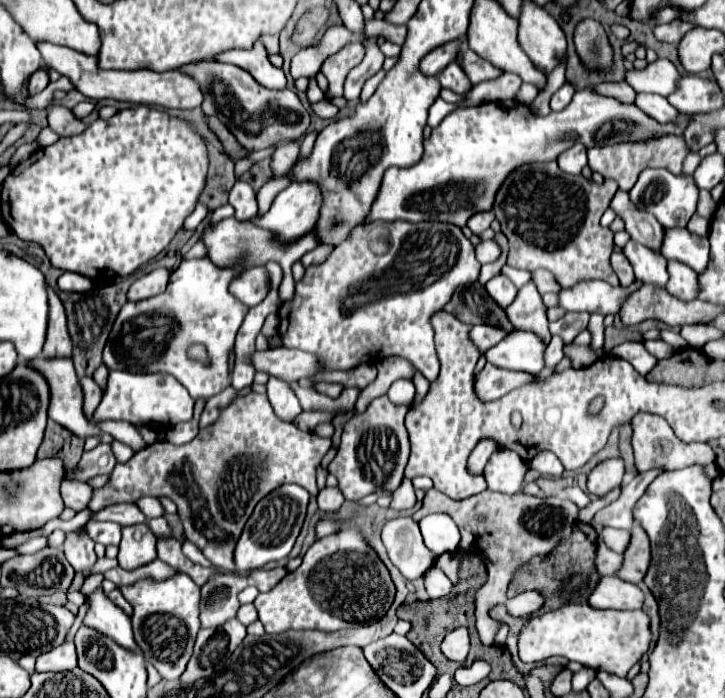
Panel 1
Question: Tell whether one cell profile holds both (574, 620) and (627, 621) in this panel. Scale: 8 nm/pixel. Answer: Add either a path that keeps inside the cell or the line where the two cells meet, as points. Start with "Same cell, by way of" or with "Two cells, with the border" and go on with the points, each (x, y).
Same cell, by way of (613, 632)

